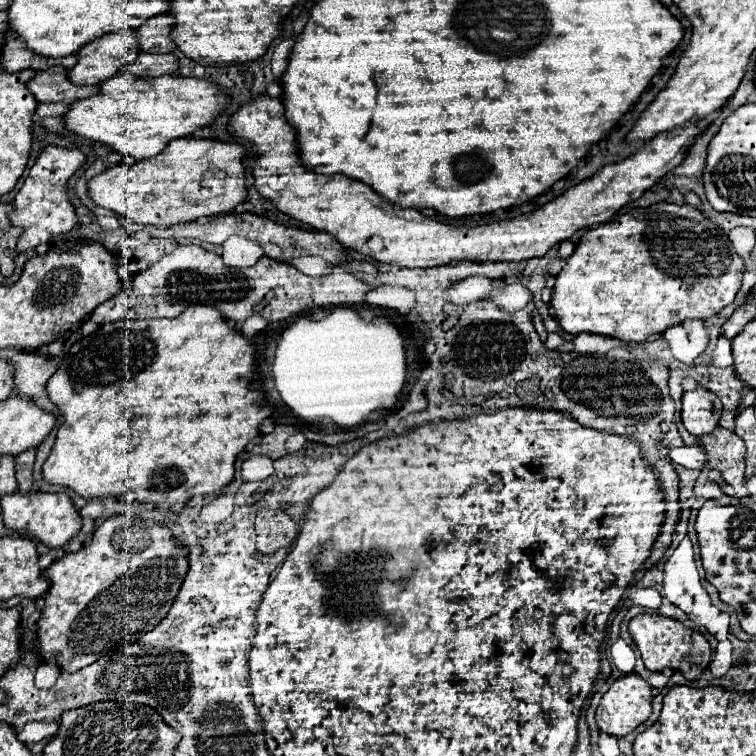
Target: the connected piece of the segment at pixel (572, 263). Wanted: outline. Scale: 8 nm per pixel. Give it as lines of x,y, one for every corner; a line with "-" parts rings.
657,202
649,206
649,216
645,218
637,218
631,212
621,214
605,224
599,224
595,228
589,228
581,240
575,246
575,252
565,260
563,270
555,276
555,286
551,290
551,308
555,312
557,322
561,324
561,328
569,334
581,334
581,332
591,332
591,334
603,334
603,336
613,336
621,342
645,342
651,334
661,334
665,328
673,326
673,324
681,324
687,318
695,318
695,320
707,320
715,314
719,314
727,304
731,304
735,300
735,294
741,288
741,278
743,278
743,260
737,256
735,248
731,246
731,240
709,220
701,214
701,210
689,206
689,204
671,204
671,202

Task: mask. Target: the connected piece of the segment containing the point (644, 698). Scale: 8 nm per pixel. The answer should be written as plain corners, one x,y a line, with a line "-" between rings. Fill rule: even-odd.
635,672
619,676
603,694
595,720
601,732
625,736
643,724
651,714
651,686

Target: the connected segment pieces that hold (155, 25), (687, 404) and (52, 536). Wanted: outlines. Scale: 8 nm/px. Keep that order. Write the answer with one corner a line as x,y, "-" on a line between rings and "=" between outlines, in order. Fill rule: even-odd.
159,14
159,16
151,16
143,26
135,28
139,50
153,52
153,54
173,52
175,44
169,38
169,30
173,24
175,18
171,14
=
697,386
683,394
681,420
693,436
711,432
719,422
721,410
721,400
713,392
707,392
707,388
=
47,492
7,494
1,498
1,518
3,518
3,524
7,530
11,530
19,536
35,538
41,544
45,544
47,548
61,548
81,528
79,512
75,510
75,506
71,504
71,500
65,492
57,492
57,494
47,494

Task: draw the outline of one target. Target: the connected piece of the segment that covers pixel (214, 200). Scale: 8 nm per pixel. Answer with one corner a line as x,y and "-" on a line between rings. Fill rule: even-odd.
177,138
177,140
171,140
171,144
165,146
163,152
159,152
157,156
153,158
147,158
147,160
139,160
135,164
129,164
129,166
113,166
113,168
107,168
103,170
101,174
93,176
89,182
87,182
87,192
89,192
89,198
97,204
97,206
103,206
107,210
113,210
117,214
123,214
127,218
131,218
135,224
153,224
153,226
159,226
159,228
167,228
167,226
173,226
173,224
179,224
179,222
193,222
197,218
205,218
205,216
217,216
217,214
227,214
231,212
237,204
241,204
247,196
247,188
245,188
245,166
243,166
243,158
245,158
245,150
243,146
235,144
235,142
217,142
217,140
197,140
197,138

